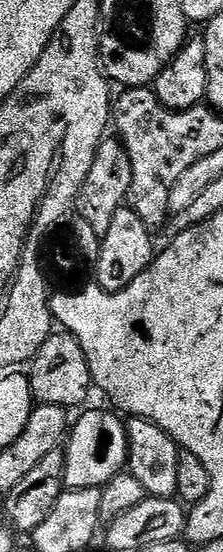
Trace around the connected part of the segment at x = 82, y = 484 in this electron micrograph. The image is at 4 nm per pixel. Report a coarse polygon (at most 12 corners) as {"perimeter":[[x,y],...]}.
{"perimeter":[[81,411],[66,437],[63,487],[103,488],[125,471],[115,411]]}

